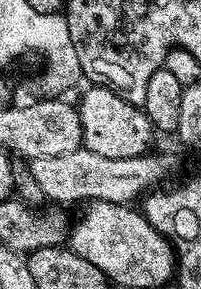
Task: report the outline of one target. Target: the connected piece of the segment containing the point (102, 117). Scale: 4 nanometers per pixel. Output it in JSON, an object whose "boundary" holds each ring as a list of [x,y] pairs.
{"boundary":[[[89,85],[86,88],[77,107],[83,125],[81,141],[84,150],[112,159],[146,154],[150,150],[149,142],[155,136],[155,128],[152,121],[145,116],[144,110],[136,103],[128,103],[123,95],[117,94],[108,85]]]}

